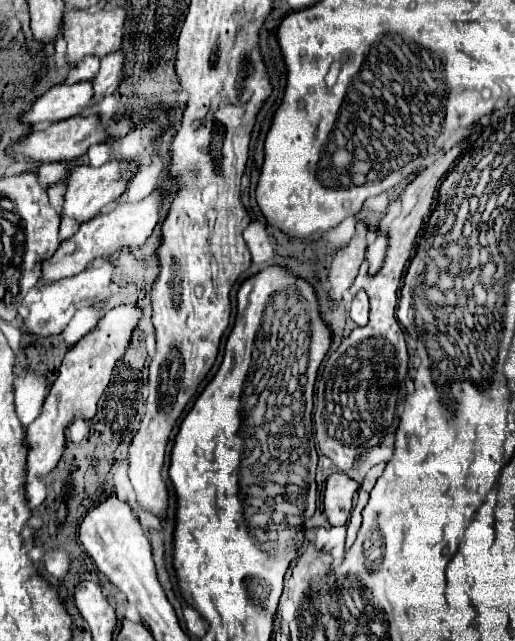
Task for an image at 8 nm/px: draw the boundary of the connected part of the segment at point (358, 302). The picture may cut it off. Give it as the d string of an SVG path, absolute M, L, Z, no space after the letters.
M359 291L351 303L351 319L357 325L367 325L367 321L369 321L369 297L365 291Z

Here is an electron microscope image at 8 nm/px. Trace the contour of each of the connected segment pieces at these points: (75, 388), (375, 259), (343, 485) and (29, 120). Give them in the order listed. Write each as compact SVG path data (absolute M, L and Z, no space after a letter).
M119 305L101 319L97 331L83 337L75 347L67 351L59 367L59 377L45 399L43 413L27 427L27 441L31 445L31 451L27 455L27 481L31 481L35 475L43 477L55 469L67 445L67 427L75 419L91 421L95 417L97 401L107 389L113 377L113 369L125 357L133 331L139 325L141 317L143 311L137 305Z
M379 229L377 231L377 239L373 243L369 243L369 247L367 247L367 261L371 265L371 269L369 269L371 275L381 267L385 249L387 249L387 235L383 233L383 229Z
M331 473L327 477L325 493L323 493L323 513L327 515L331 525L345 525L351 513L353 495L359 485L347 477L345 473Z
M89 81L73 83L73 85L67 83L55 85L33 103L29 113L25 113L21 121L27 125L41 125L41 123L51 125L69 119L93 105L91 95L93 91Z

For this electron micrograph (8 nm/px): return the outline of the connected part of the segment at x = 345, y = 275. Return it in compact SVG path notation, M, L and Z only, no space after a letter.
M360 221L356 224L355 235L345 247L341 247L329 269L329 299L337 305L343 299L343 293L353 285L359 265L365 259L368 224Z

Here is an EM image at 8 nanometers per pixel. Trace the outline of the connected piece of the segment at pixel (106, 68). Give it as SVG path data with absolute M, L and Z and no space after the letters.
M117 51L113 55L105 55L101 59L101 69L99 69L97 77L91 79L93 89L95 89L95 101L101 101L103 97L111 95L125 77L127 77L127 73L125 73L123 53Z

